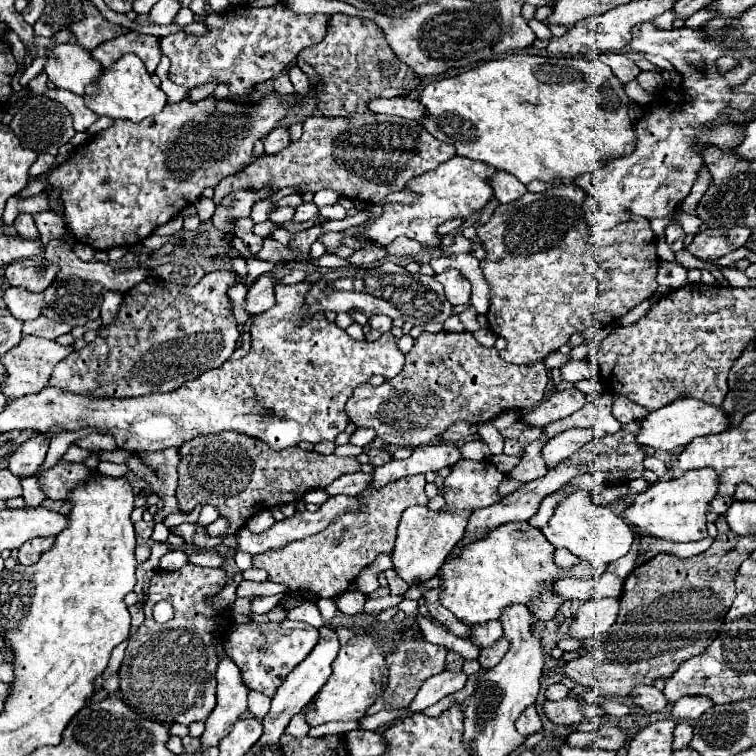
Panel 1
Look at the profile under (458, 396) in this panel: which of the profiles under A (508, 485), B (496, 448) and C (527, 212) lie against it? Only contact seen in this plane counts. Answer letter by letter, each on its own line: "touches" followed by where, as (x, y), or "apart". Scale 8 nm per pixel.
A: apart
B: touches (484, 423)
C: touches (516, 363)

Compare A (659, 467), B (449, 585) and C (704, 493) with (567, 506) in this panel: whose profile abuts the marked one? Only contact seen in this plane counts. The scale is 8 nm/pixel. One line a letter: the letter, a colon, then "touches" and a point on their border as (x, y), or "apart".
A: apart
B: touches (547, 539)
C: touches (627, 522)

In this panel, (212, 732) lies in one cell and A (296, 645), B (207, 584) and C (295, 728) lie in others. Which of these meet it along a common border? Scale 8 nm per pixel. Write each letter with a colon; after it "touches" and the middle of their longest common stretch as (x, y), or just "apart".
A: touches (235, 665)
B: touches (215, 679)
C: apart

